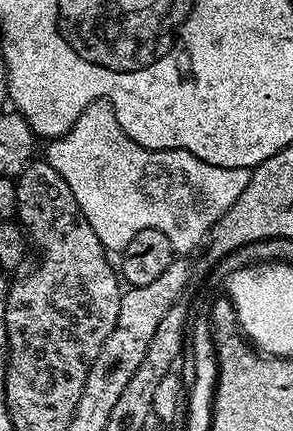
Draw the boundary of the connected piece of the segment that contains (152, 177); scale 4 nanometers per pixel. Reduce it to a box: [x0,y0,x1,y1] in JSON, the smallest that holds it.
[48,99,249,253]

